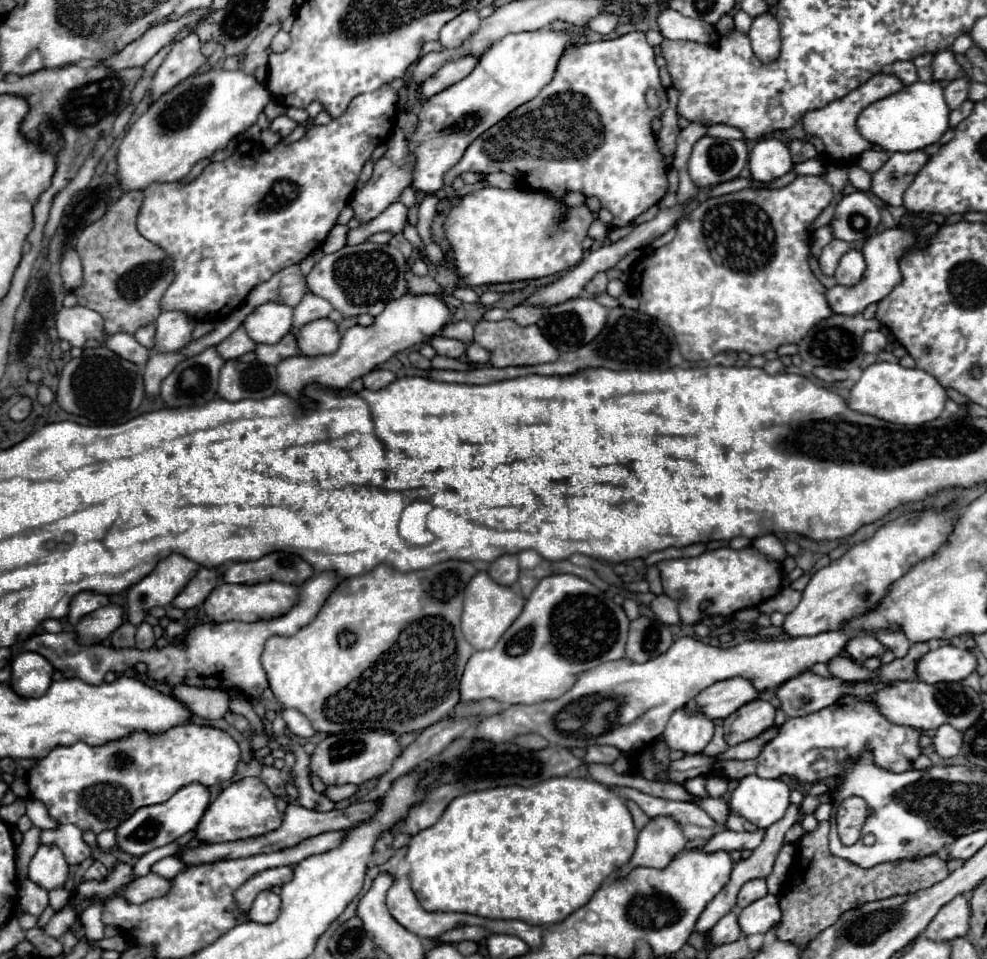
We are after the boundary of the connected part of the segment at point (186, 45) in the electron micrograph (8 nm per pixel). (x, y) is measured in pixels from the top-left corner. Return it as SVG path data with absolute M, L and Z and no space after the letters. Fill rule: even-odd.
M190 33L188 37L184 37L182 41L178 41L172 47L170 55L158 67L158 71L152 79L152 85L150 85L152 101L156 101L160 95L170 91L172 87L176 87L182 79L186 79L198 71L198 67L204 63L200 47L202 47L202 43L196 33Z

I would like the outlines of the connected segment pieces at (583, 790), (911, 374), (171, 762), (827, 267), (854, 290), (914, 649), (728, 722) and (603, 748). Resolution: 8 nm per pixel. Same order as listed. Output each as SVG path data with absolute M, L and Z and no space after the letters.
M552 777L542 783L536 783L532 787L520 787L520 785L508 785L508 787L492 787L484 791L466 793L458 799L454 799L444 815L434 823L432 827L416 833L407 845L406 862L410 863L410 881L412 891L416 899L422 903L422 907L430 907L430 911L458 911L458 913L472 913L488 919L520 919L530 925L554 925L566 919L570 913L574 913L578 907L584 907L590 901L590 895L608 879L614 871L618 871L622 865L630 861L630 855L636 847L638 829L632 823L632 815L626 807L626 803L612 793L606 785L596 783L592 779L580 779L580 777Z
M874 363L864 369L860 381L850 389L848 407L888 423L918 425L930 419L938 419L944 411L946 399L948 397L944 387L930 373L922 369L906 369L898 363Z
M182 723L164 733L134 731L128 737L108 741L96 747L84 741L70 747L56 747L50 751L50 755L36 761L38 765L28 773L28 785L30 795L40 799L58 823L74 823L82 831L92 829L94 833L100 833L104 829L116 829L140 807L168 801L184 785L198 781L206 787L212 787L232 779L238 761L240 747L226 731L210 725Z
M840 239L830 241L830 243L822 249L822 253L820 253L820 257L818 257L818 263L820 263L822 273L824 273L824 275L834 275L840 257L842 257L844 253L848 253L850 249L852 249L852 247L850 247L850 243L846 243L846 241L840 241Z
M930 223L922 229L900 229L900 227L892 227L892 229L886 229L878 235L872 235L864 241L864 261L866 261L866 271L864 271L864 277L862 281L856 285L856 287L842 287L842 285L836 285L832 289L828 289L826 297L828 297L828 303L830 303L830 309L834 313L842 313L842 315L856 315L858 311L864 311L870 303L878 303L882 301L900 281L902 281L902 273L900 273L900 259L914 251L916 247L924 247L930 243L930 239L934 237L934 233L938 231L938 225Z
M912 643L910 651L900 657L894 659L890 665L882 665L880 671L882 675L876 681L914 681L914 663L928 651L928 643Z
M756 699L740 707L736 713L724 719L724 739L730 747L758 737L762 731L770 729L774 725L774 713L776 709L764 701Z
M594 745L594 747L588 747L586 749L586 755L584 755L584 763L606 763L606 765L612 765L612 761L620 755L620 751L616 747L610 747L610 745Z

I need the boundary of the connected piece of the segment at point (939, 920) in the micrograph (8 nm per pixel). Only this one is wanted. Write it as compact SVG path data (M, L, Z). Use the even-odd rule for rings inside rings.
M958 895L938 911L938 915L930 921L922 935L934 941L952 941L956 937L964 937L968 933L968 927L970 905L964 895Z

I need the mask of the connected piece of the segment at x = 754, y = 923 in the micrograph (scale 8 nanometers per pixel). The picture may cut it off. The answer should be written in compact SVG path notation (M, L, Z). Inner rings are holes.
M766 895L754 903L750 903L748 907L744 907L740 911L738 923L744 935L752 935L752 933L766 933L768 929L772 929L778 921L780 921L780 907L778 907L778 897L774 895Z

